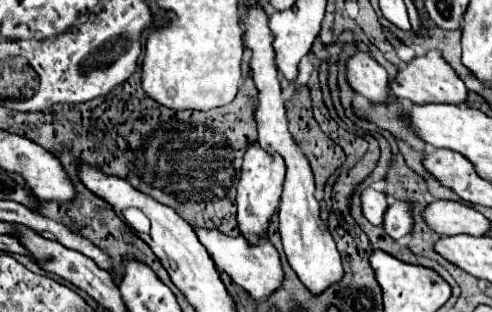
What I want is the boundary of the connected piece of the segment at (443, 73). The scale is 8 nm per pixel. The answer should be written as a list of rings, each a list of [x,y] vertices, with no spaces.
[[[429,51],[421,57],[415,57],[407,63],[407,67],[399,69],[397,77],[391,81],[391,91],[399,99],[409,99],[411,103],[425,105],[425,103],[453,103],[461,105],[467,99],[465,83],[453,73],[451,65],[445,65],[445,59],[437,51]]]

